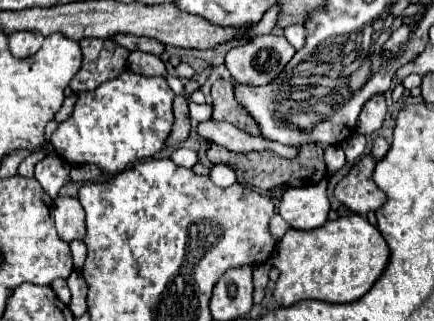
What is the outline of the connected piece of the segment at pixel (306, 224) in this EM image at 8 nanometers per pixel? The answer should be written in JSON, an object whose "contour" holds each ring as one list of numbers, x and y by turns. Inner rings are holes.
{"contour":[[321,180,315,186,287,188,279,202,279,214,297,230,313,230,327,222,329,198,327,198,327,180]]}

